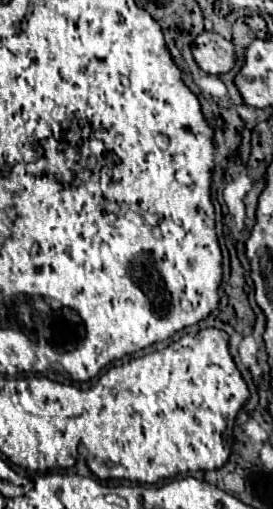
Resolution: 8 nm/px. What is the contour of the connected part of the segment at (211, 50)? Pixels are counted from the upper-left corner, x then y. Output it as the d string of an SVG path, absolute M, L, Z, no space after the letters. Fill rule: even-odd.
M203 32L195 38L193 56L207 74L225 74L235 66L235 46L215 32Z

